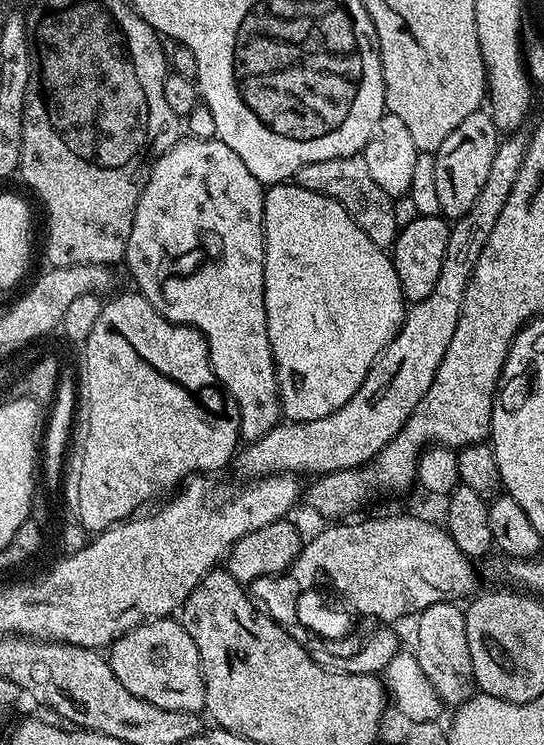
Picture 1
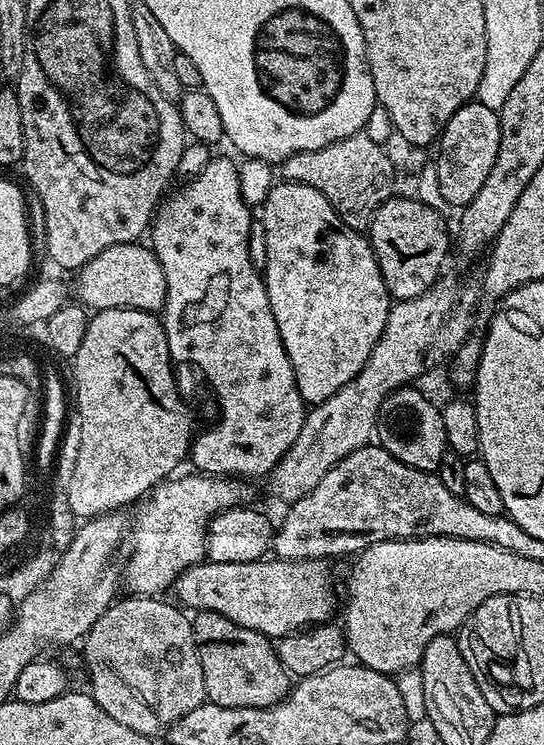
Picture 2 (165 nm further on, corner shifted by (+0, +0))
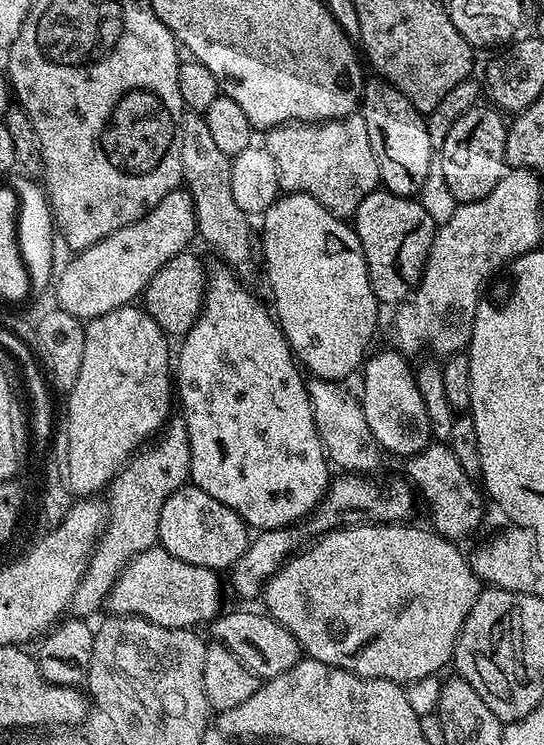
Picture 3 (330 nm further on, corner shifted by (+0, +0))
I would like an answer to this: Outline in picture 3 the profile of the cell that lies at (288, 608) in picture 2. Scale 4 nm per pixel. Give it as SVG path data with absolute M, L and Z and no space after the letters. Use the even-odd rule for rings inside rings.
M159 546L134 557L118 574L106 601L107 607L118 616L141 616L167 628L191 628L207 625L222 611L220 580L211 568L194 566L174 558Z

